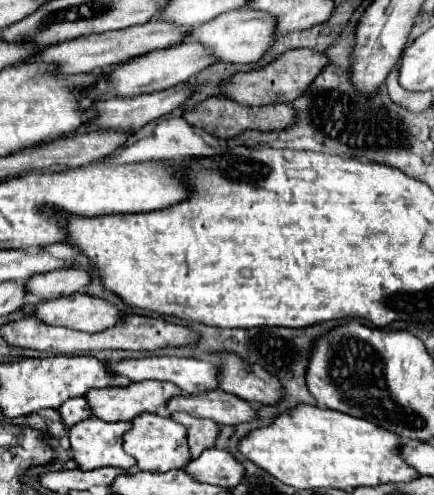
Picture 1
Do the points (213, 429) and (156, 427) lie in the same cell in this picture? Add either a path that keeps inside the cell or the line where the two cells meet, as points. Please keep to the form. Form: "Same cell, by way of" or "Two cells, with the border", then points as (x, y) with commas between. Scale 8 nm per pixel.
Two cells, with the border (172, 416), (173, 420), (176, 420), (177, 422), (179, 422), (179, 424), (182, 424), (187, 429), (188, 445), (190, 448), (192, 459)

